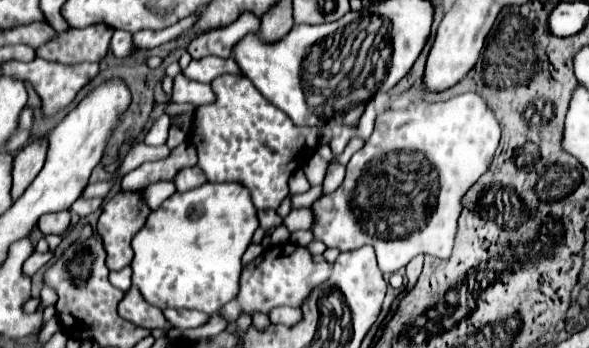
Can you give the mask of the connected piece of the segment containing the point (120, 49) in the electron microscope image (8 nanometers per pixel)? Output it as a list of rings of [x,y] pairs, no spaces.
[[[115,31],[111,37],[111,51],[117,57],[127,57],[133,51],[133,43],[131,43],[131,33],[127,31]]]

